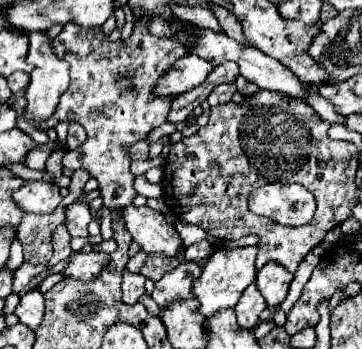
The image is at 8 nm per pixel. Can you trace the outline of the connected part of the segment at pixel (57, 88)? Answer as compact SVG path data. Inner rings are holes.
M30 31L28 33L30 37L30 53L28 53L28 63L32 63L36 69L32 71L30 75L30 85L26 89L26 101L28 101L28 107L24 111L24 117L28 123L32 125L38 125L42 121L46 121L54 111L56 111L56 105L58 105L58 99L60 95L68 89L70 85L70 75L68 75L68 63L58 59L54 49L52 49L52 39L46 37L46 31Z

